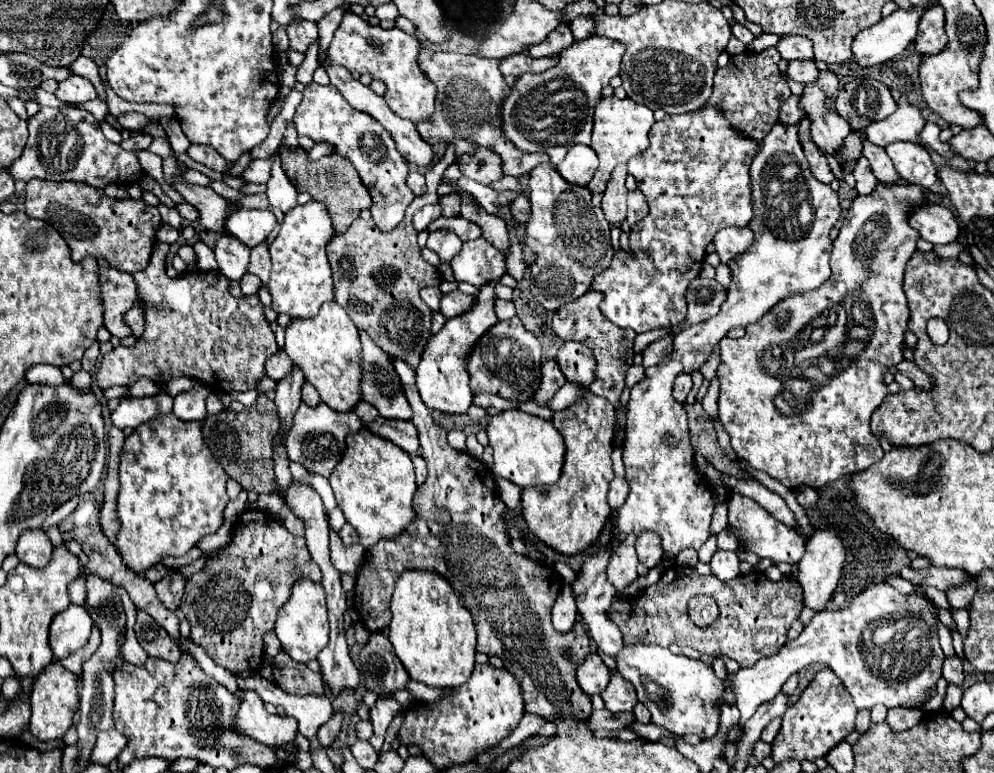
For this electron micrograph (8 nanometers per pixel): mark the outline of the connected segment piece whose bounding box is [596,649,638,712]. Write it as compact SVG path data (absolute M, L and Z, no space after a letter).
M600 649L596 651L602 658L603 662L611 671L610 684L608 688L602 692L604 704L610 712L630 712L638 698L636 698L636 690L632 688L632 684L628 684L618 671L616 670L616 662L614 658L602 652Z

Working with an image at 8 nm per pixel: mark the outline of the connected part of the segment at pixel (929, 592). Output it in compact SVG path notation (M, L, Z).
M925 586L924 591L926 595L931 598L938 606L948 611L952 610L952 607L948 603L946 594L944 592L929 586Z

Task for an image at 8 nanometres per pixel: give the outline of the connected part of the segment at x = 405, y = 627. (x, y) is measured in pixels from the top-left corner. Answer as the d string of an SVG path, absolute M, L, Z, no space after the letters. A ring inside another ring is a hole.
M406 570L396 582L390 610L390 642L412 680L434 688L456 688L468 680L475 665L476 627L444 576Z

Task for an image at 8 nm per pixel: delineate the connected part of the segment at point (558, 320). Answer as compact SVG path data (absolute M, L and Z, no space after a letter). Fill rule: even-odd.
M586 292L578 300L564 304L562 308L558 308L554 312L552 328L562 340L582 342L584 346L588 346L592 350L592 354L596 358L596 378L590 384L590 392L594 392L596 396L608 398L612 404L618 404L620 394L624 390L626 370L632 366L634 332L624 330L624 328L616 328L614 324L608 324L608 320L604 320L604 316L600 316L598 304L600 304L600 294L598 292Z

